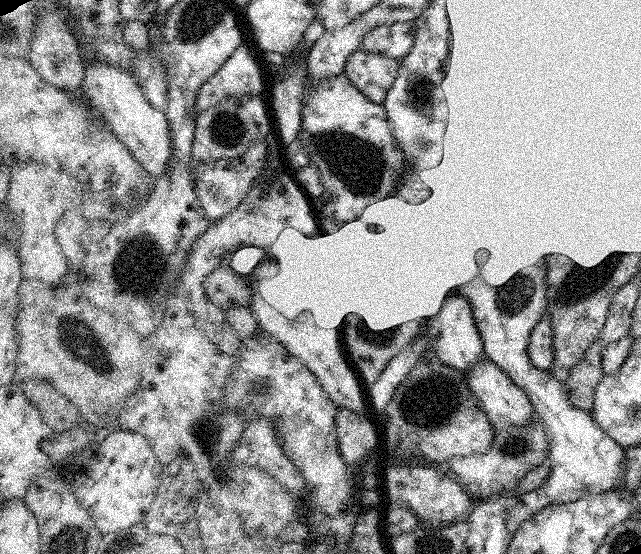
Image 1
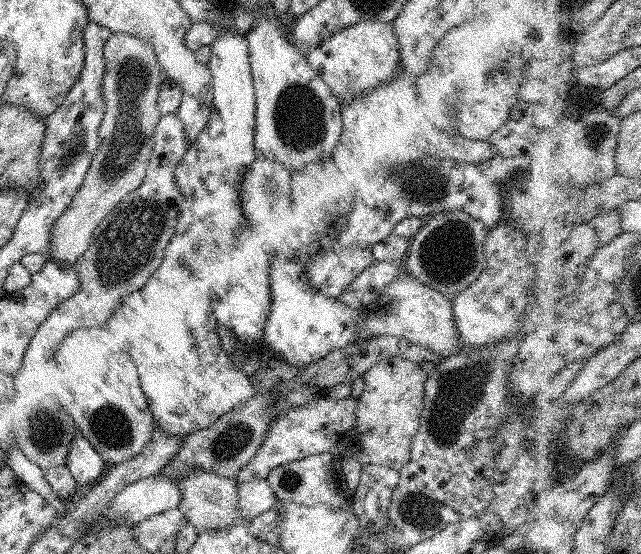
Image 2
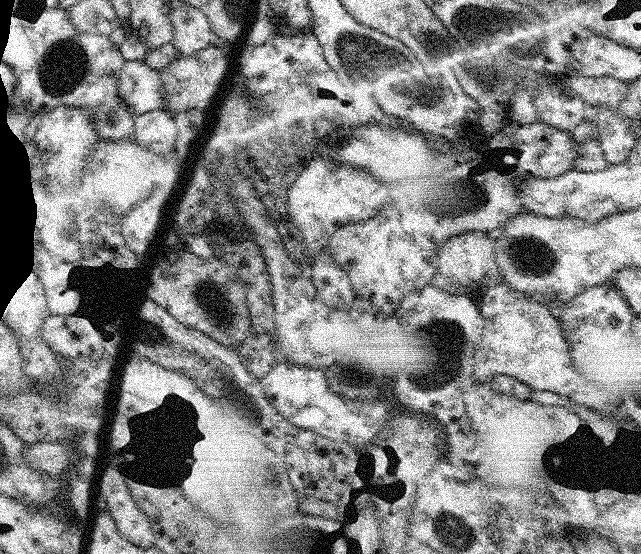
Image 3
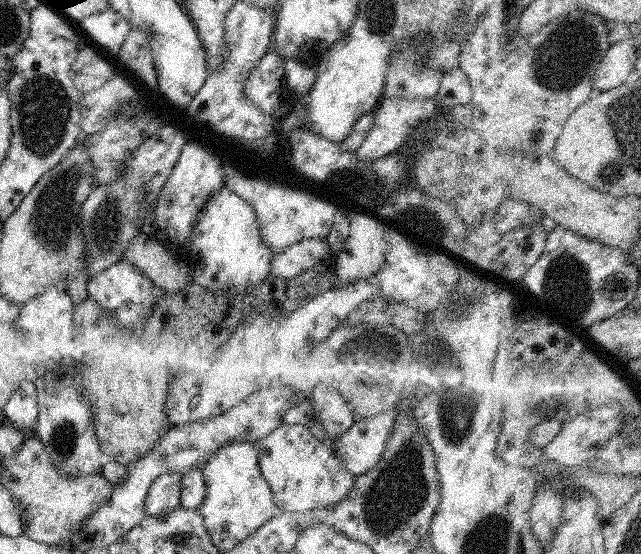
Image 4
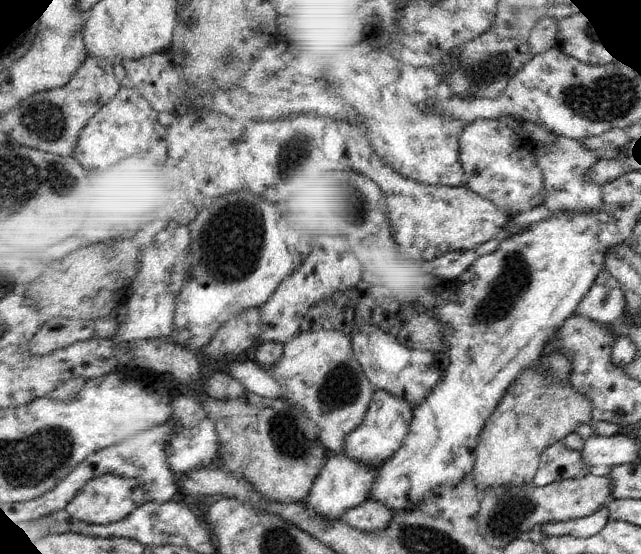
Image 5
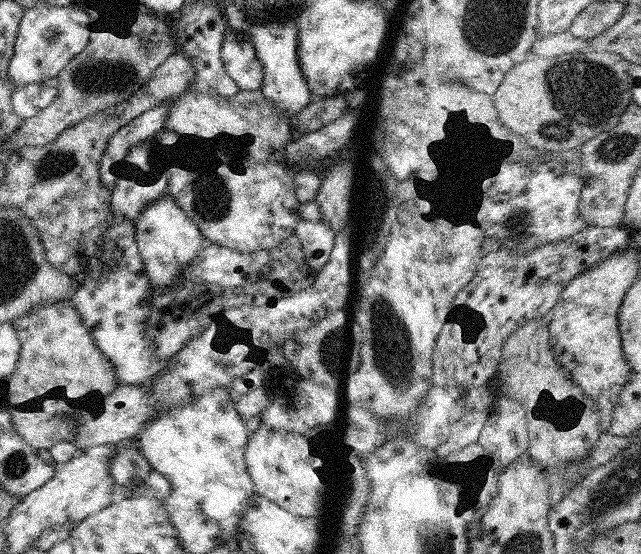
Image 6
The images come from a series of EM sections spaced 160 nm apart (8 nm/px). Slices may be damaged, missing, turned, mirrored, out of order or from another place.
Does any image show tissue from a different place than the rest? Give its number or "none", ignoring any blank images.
none

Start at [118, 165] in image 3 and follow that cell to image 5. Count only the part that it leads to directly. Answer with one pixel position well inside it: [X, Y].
[518, 294]

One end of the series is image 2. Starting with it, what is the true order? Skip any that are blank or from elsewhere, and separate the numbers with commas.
2, 3, 4, 6, 5, 1

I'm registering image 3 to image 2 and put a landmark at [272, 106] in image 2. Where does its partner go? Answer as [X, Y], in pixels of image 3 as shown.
[543, 233]

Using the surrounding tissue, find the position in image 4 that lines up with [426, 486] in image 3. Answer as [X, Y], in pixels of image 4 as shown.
[496, 166]

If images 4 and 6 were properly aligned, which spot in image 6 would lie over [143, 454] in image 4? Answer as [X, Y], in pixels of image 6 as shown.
[103, 452]

